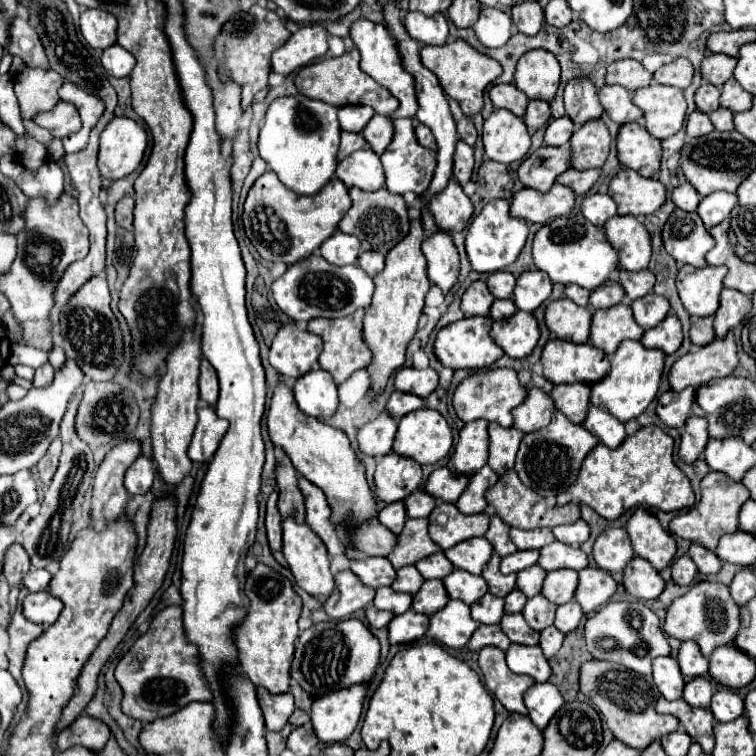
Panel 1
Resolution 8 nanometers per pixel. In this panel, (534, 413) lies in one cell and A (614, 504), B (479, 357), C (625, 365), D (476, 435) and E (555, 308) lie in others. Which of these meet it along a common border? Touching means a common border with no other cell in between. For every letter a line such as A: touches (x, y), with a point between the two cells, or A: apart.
A: apart
B: apart
C: apart
D: apart
E: apart

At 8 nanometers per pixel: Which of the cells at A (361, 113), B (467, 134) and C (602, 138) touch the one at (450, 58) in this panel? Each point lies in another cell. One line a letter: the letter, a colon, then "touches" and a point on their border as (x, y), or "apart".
A: apart
B: touches (459, 106)
C: apart

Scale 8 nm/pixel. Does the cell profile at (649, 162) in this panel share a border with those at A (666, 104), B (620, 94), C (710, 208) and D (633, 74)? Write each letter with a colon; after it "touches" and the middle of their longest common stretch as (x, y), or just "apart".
A: touches (650, 133)
B: touches (631, 121)
C: apart
D: apart

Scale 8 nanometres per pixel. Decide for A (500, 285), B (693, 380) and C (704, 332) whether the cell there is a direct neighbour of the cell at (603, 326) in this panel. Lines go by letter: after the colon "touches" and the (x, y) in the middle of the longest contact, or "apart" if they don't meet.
A: apart
B: apart
C: apart

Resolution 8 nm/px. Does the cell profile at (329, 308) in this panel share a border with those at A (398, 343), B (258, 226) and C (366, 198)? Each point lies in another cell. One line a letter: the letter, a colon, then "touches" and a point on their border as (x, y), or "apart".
A: touches (373, 293)
B: touches (298, 261)
C: apart

